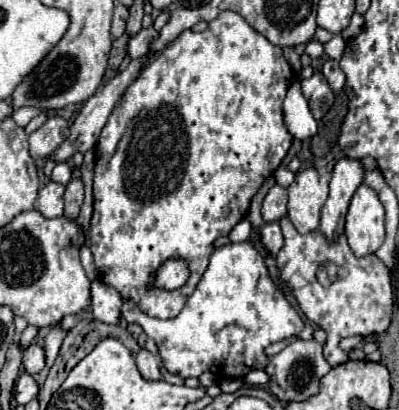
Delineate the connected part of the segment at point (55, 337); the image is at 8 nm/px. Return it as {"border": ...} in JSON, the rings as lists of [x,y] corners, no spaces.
{"border":[[[57,325],[51,327],[49,333],[45,335],[43,347],[45,347],[45,351],[47,351],[47,367],[41,371],[43,379],[45,379],[47,373],[49,373],[49,365],[53,365],[53,361],[55,361],[55,357],[57,357],[57,349],[61,349],[61,337],[65,337],[65,333],[61,333],[61,329],[57,329]]]}

